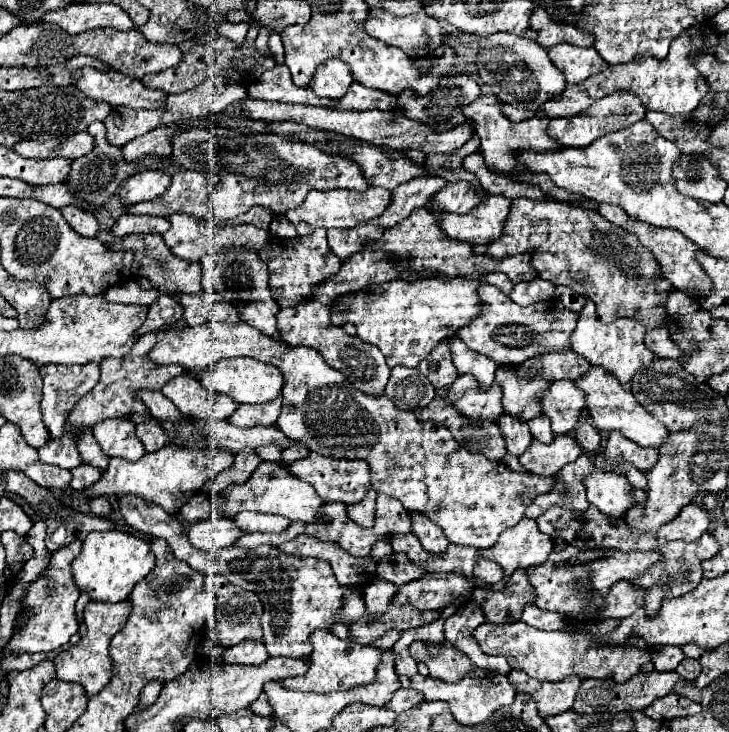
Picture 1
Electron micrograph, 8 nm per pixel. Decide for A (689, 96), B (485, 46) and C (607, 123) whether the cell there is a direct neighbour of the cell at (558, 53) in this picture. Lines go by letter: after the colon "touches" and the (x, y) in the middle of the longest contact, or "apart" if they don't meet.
A: touches (588, 77)
B: touches (556, 66)
C: apart

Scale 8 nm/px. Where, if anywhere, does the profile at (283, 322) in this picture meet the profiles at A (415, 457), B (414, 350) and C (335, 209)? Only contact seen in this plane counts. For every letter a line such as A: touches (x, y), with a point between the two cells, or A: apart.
A: touches (332, 367)
B: touches (376, 347)
C: apart

